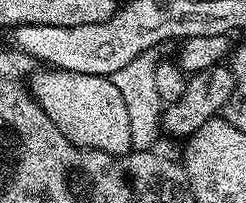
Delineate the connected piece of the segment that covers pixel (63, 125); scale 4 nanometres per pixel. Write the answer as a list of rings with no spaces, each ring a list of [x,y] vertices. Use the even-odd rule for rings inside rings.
[[[59,68],[39,69],[29,82],[28,88],[32,98],[57,125],[57,129],[73,145],[83,147],[87,151],[100,151],[110,155],[128,155],[131,152],[129,114],[123,97],[108,76],[60,71]]]

